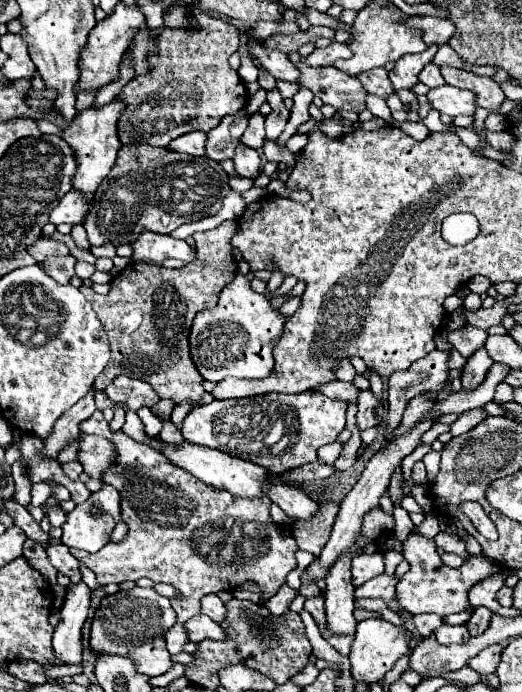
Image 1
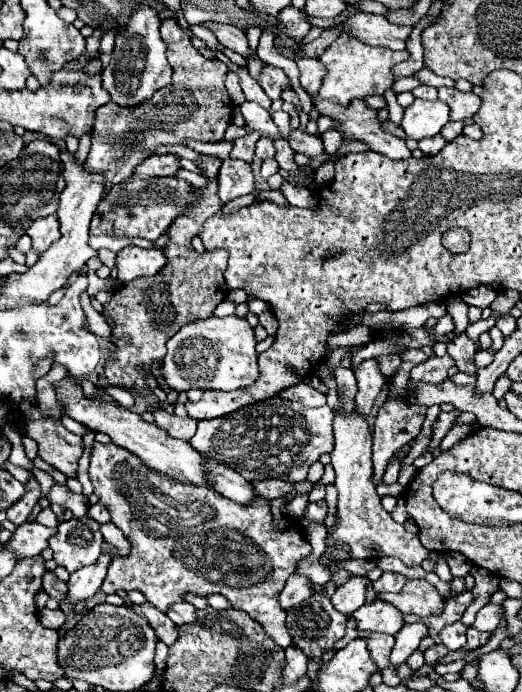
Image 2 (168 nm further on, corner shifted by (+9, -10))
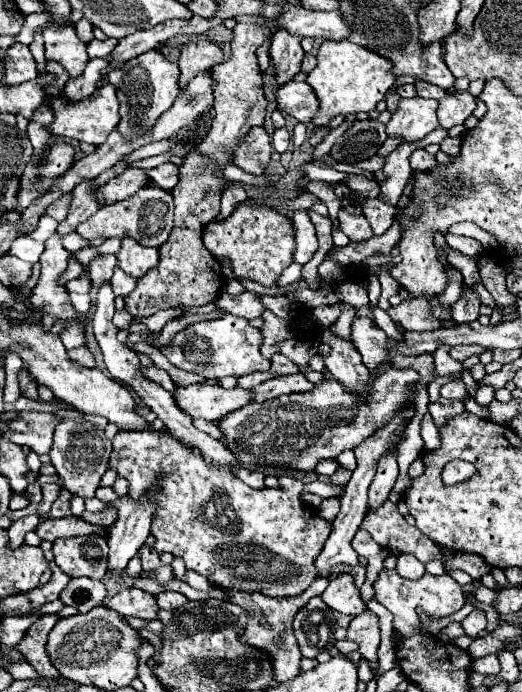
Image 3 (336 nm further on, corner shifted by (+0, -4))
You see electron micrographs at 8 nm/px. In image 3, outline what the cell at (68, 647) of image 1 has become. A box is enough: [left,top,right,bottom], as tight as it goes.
[107,497,153,571]

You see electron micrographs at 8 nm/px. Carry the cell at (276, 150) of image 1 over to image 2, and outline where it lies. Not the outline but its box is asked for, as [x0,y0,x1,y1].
[256,137,276,159]

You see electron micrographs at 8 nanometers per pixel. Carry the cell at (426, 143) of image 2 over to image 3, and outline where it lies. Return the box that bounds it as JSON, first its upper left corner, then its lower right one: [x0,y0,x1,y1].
[441,137,461,157]

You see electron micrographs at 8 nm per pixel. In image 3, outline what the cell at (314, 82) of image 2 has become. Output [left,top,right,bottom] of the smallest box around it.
[277,81,319,123]

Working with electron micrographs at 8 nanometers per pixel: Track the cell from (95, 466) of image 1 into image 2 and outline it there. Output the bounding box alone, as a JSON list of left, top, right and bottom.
[20,419,82,477]

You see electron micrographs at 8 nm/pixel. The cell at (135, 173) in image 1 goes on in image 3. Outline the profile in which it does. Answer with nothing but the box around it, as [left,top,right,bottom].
[77,185,173,247]

